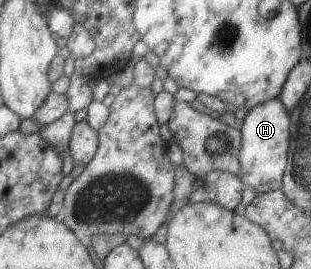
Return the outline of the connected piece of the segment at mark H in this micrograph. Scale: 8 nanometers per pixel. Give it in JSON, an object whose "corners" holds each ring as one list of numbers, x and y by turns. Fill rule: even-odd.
{"corners":[[280,98,252,106,243,118,240,127,241,148,239,151,238,177,245,187,256,189,256,193,281,189,281,179,288,157,289,112]]}

